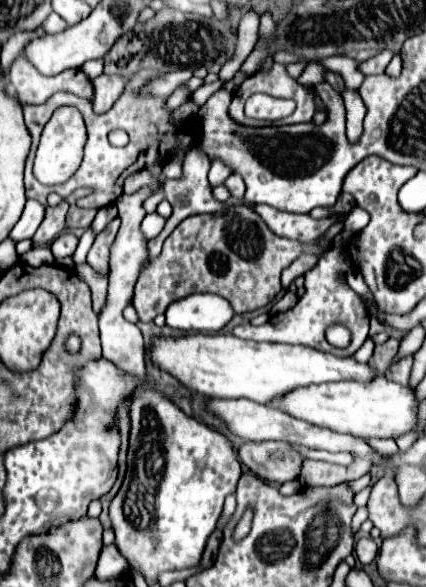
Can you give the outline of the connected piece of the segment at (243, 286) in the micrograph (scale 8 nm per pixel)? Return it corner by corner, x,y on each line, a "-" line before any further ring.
244,204
226,214
196,214
186,218
164,242
160,256
152,258
140,272
134,288
134,308
140,322
152,322
158,314
188,294
214,292
226,298
236,314
266,306
280,290
280,274
302,253
324,254
313,244
284,240

